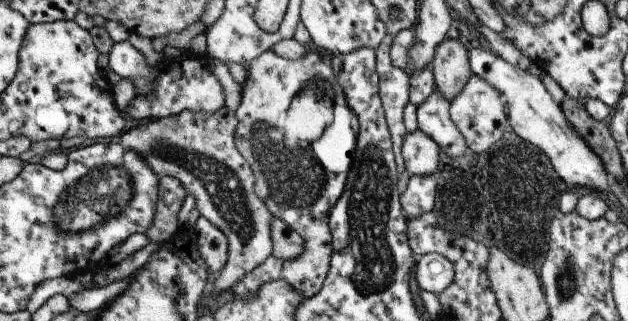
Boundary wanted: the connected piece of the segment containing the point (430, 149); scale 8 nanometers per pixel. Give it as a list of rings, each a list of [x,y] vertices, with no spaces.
[[[420,128],[406,132],[401,148],[404,167],[410,175],[423,176],[437,170],[440,146]]]

